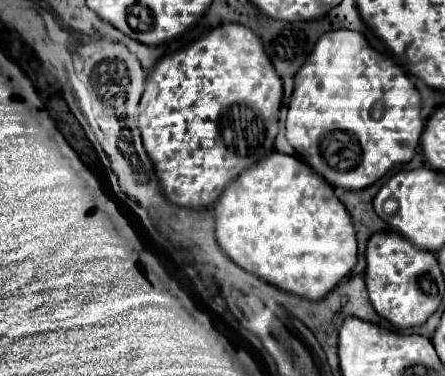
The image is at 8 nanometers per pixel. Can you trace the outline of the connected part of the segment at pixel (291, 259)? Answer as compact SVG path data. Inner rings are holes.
M271 153L245 169L215 203L215 237L245 271L305 299L325 297L357 263L357 239L333 187L295 155Z

